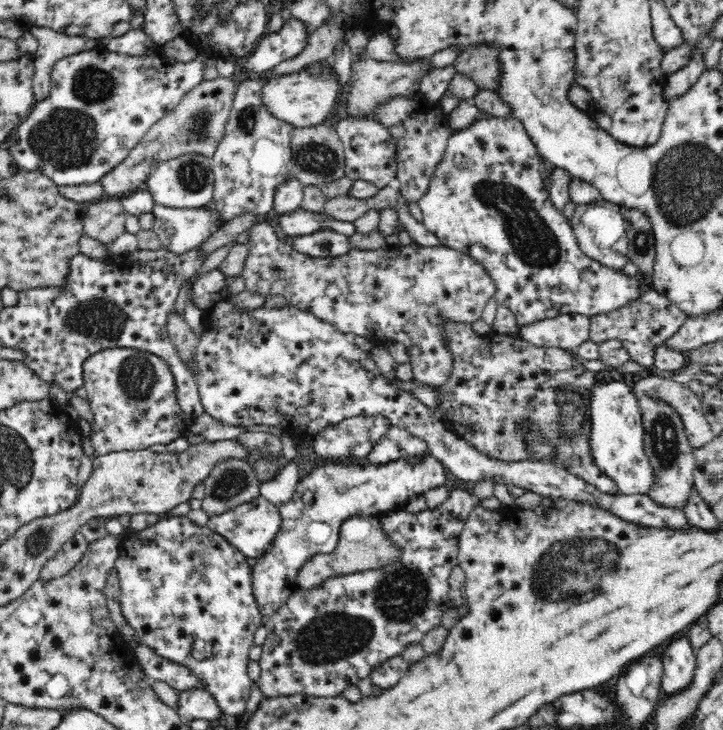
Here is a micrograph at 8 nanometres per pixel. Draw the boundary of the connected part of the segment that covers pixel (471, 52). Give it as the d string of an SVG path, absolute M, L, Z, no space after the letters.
M480 45L466 48L454 61L458 73L469 76L480 89L497 92L501 85L500 47Z

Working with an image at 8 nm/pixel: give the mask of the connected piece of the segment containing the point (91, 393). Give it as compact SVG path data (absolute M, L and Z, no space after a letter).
M133 348L104 349L92 355L83 364L84 388L94 414L91 426L91 440L96 456L112 452L132 452L148 450L151 446L168 445L173 440L187 434L189 420L178 405L176 381L167 362L158 355Z

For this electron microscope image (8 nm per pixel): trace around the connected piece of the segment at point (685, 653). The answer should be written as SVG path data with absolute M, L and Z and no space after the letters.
M685 634L674 638L660 657L663 663L661 690L667 695L684 690L692 682L697 664L689 638Z

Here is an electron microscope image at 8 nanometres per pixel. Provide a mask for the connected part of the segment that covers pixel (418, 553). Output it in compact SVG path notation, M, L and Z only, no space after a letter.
M451 489L448 498L433 509L426 509L418 513L408 513L404 511L388 511L387 513L379 515L382 520L382 529L388 533L391 542L395 542L398 546L401 546L401 557L390 566L382 567L381 569L370 569L361 573L354 573L346 575L345 577L334 577L328 579L321 587L316 587L305 591L298 588L288 597L288 600L276 612L271 615L267 621L272 622L274 628L270 631L262 646L262 652L260 660L257 662L260 666L260 676L256 680L257 685L262 689L262 692L267 696L280 697L282 695L314 695L316 697L332 698L342 696L344 690L351 685L357 685L359 680L368 678L374 671L374 668L381 663L384 663L388 658L392 658L398 654L402 654L406 647L418 644L420 640L426 636L428 631L432 628L440 625L442 622L442 616L450 606L450 597L448 597L448 578L452 568L458 565L458 542L462 530L466 522L468 522L468 516L471 515L474 507L478 505L480 499L476 495L470 494L467 491L461 489Z

